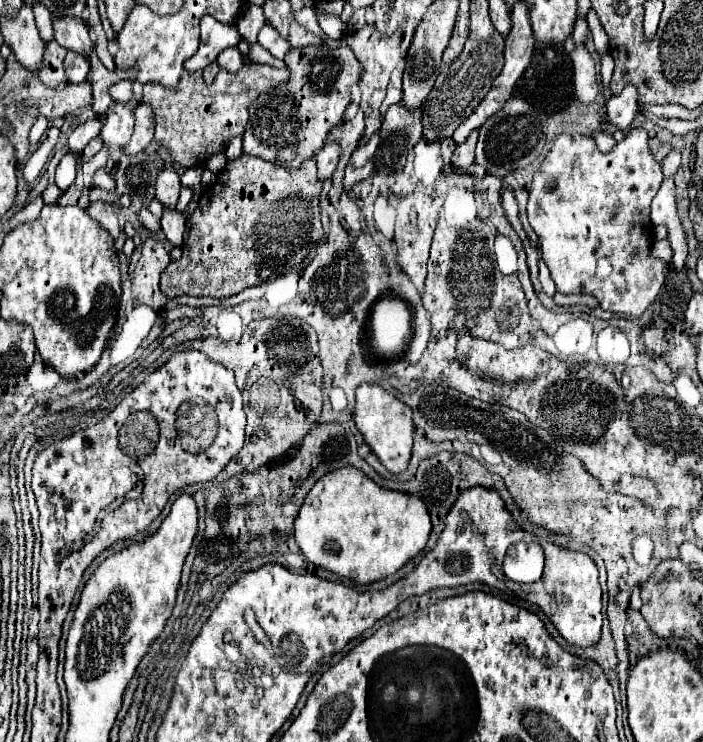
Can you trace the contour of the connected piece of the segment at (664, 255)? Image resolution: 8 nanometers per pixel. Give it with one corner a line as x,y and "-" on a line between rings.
652,240
652,244
650,244
650,254
652,254
654,258
658,258
658,260
670,262
674,252
672,252
668,240

